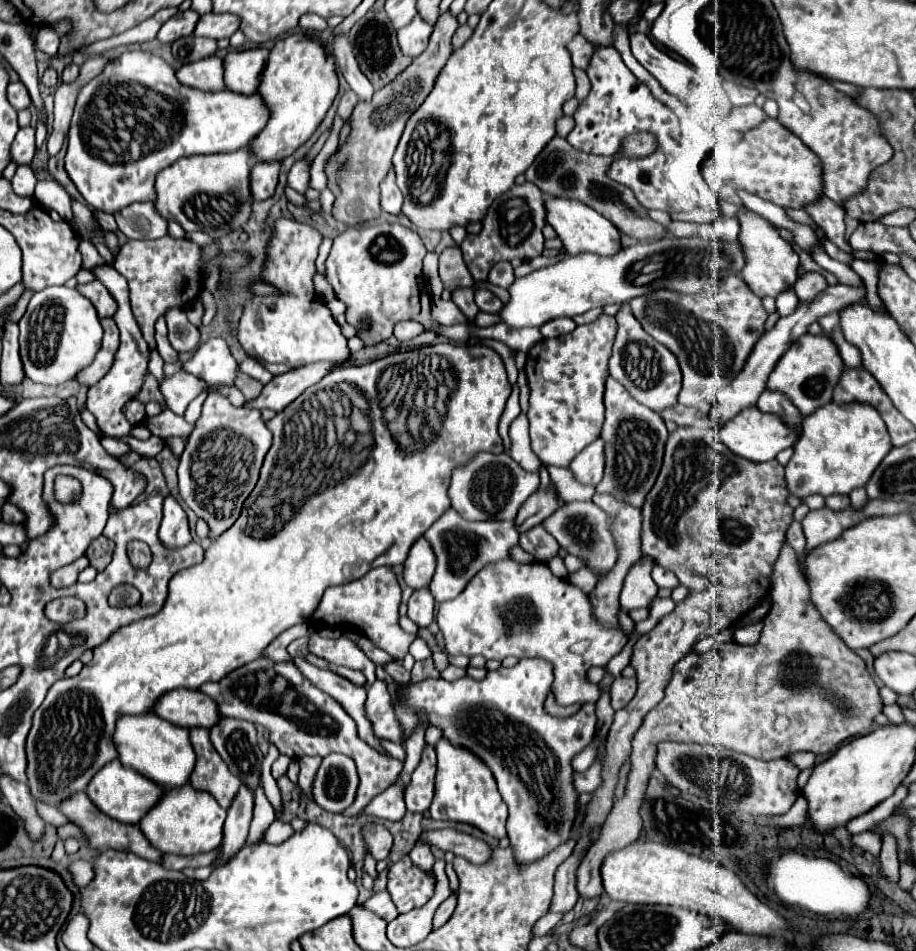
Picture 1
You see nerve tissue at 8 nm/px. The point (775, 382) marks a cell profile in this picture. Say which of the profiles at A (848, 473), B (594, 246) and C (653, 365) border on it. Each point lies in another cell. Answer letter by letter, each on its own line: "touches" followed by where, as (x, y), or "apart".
A: touches (817, 409)
B: apart
C: apart

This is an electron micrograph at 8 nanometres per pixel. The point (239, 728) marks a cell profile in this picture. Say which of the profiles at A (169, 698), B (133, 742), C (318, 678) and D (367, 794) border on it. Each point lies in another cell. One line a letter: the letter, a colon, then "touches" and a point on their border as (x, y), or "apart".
A: touches (217, 723)
B: apart
C: apart
D: touches (239, 719)

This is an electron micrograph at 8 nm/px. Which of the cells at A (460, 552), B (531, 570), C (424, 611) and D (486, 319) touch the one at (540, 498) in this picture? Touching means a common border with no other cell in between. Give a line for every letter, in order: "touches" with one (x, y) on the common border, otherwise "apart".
A: touches (516, 526)
B: apart
C: apart
D: apart

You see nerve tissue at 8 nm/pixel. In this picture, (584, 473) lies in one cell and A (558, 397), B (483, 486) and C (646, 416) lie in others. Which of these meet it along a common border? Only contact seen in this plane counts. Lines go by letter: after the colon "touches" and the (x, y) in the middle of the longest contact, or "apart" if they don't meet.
A: touches (583, 449)
B: apart
C: touches (604, 459)

